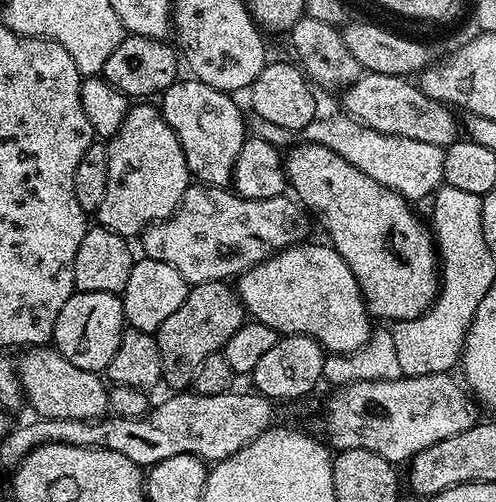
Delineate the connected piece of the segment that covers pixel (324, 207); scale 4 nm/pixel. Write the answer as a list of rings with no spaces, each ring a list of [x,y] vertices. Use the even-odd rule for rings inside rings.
[[[314,143],[298,144],[289,147],[284,156],[284,173],[288,176],[291,191],[296,191],[295,199],[313,217],[316,215],[321,226],[328,231],[327,243],[340,255],[342,262],[350,266],[369,313],[377,321],[395,322],[418,318],[428,311],[440,290],[438,253],[429,225],[417,216],[415,207],[394,189],[380,185],[334,150]]]

